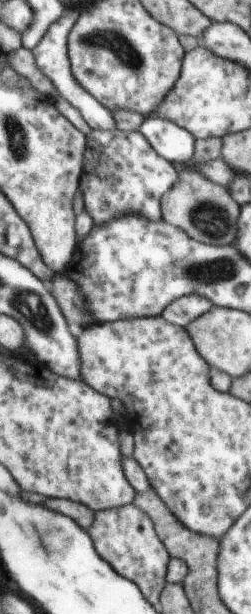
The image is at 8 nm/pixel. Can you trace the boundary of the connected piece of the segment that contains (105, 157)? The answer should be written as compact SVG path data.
M89 129L85 135L84 158L78 187L81 191L80 209L91 217L94 227L104 226L111 220L141 216L149 222L161 219L161 198L179 179L169 160L159 156L153 146L138 130L123 132Z

